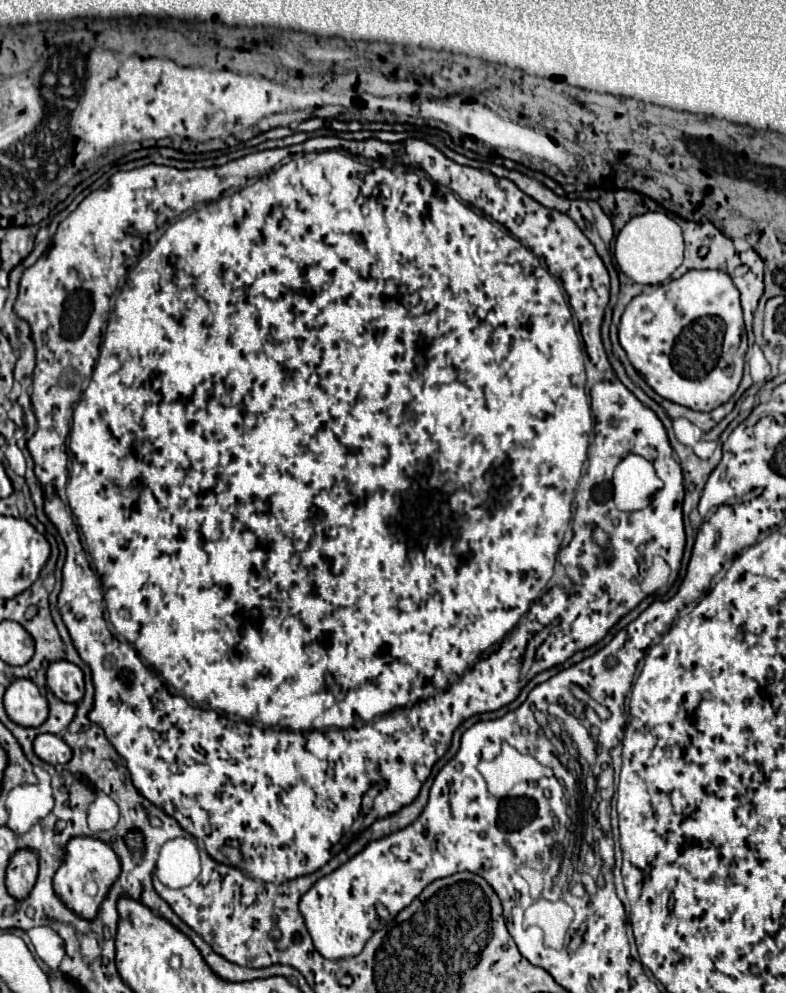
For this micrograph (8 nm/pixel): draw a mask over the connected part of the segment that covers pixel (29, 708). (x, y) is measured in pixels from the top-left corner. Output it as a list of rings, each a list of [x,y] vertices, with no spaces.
[[[13,678],[5,690],[3,706],[7,716],[27,728],[37,728],[47,720],[49,706],[29,678]]]

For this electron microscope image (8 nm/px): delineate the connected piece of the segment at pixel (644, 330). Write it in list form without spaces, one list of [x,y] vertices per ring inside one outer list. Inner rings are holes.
[[[689,270],[677,280],[651,288],[649,292],[641,292],[641,296],[635,296],[627,304],[619,324],[619,342],[627,352],[633,368],[659,396],[691,410],[711,412],[735,394],[743,376],[747,336],[743,326],[739,290],[735,288],[727,272]]]

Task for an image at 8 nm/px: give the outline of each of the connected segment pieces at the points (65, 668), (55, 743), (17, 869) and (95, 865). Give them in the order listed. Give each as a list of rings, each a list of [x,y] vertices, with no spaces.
[[[67,660],[51,662],[47,668],[47,686],[63,702],[79,702],[83,698],[83,672]]]
[[[37,734],[33,740],[35,754],[49,764],[67,764],[73,756],[71,748],[55,734]]]
[[[23,848],[11,854],[5,874],[5,884],[11,896],[23,900],[29,896],[37,880],[37,854],[31,848]]]
[[[75,836],[65,846],[65,852],[67,852],[65,860],[61,862],[61,868],[57,868],[57,872],[53,876],[53,888],[55,888],[57,896],[71,910],[75,910],[83,918],[91,920],[91,918],[95,918],[99,904],[103,902],[103,898],[107,896],[109,888],[113,886],[113,882],[117,880],[117,876],[121,872],[119,858],[109,844],[105,844],[103,840],[93,838],[93,836]]]

